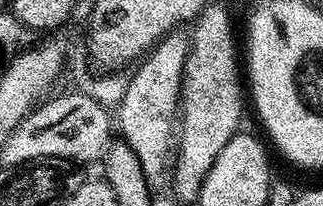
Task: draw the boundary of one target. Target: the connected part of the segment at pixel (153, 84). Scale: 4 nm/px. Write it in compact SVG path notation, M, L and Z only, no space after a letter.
M172 32L160 38L150 53L138 63L140 66L136 68L135 75L126 79L125 96L117 107L118 133L119 130L123 133L120 134L122 141L137 156L147 184L152 188L163 185L166 187L172 173L177 115L180 113L180 90L189 45L188 35L179 33Z

